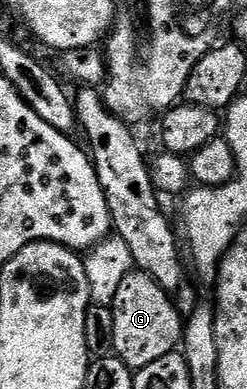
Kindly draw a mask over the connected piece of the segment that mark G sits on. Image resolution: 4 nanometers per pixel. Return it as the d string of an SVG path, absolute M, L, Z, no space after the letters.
M131 270L115 290L115 299L109 306L113 313L114 354L126 367L153 365L153 361L161 361L161 357L172 354L184 342L185 319L179 316L176 300L145 271Z

